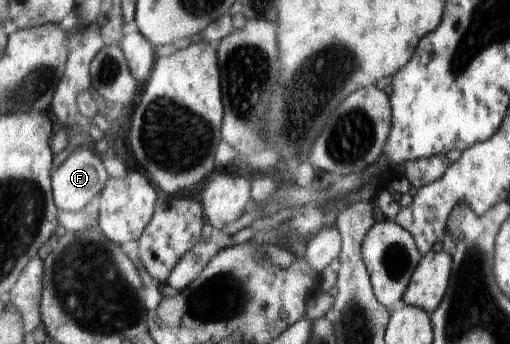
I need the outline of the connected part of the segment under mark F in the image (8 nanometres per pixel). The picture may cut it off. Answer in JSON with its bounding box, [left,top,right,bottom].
[52,145,109,213]

